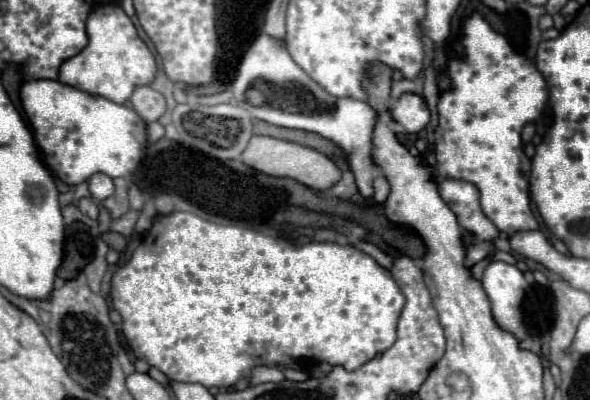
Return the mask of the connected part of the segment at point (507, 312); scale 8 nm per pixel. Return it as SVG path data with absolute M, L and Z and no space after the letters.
M493 261L483 273L483 289L491 301L493 317L495 321L511 331L519 341L521 347L539 351L539 339L529 337L527 329L523 327L523 315L521 315L521 299L527 289L527 281L523 273L509 263Z

